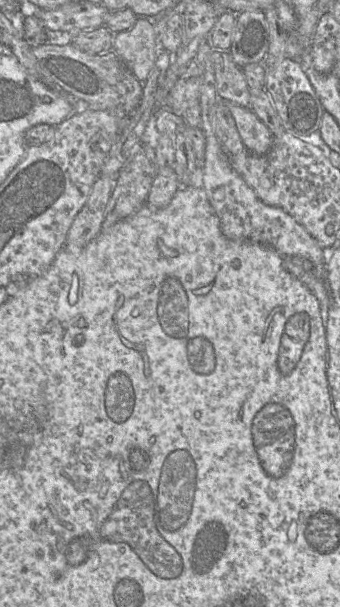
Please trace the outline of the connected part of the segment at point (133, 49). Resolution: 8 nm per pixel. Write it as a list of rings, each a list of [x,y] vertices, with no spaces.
[[[138,17],[129,30],[116,33],[113,51],[134,76],[144,83],[155,64],[158,53],[153,20]]]

